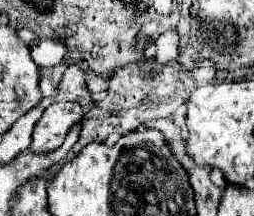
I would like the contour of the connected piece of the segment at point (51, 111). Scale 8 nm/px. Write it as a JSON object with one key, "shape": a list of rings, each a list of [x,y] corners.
{"shape":[[[52,103],[34,127],[34,141],[30,151],[46,153],[58,149],[64,143],[68,129],[82,119],[84,109],[78,103]]]}

